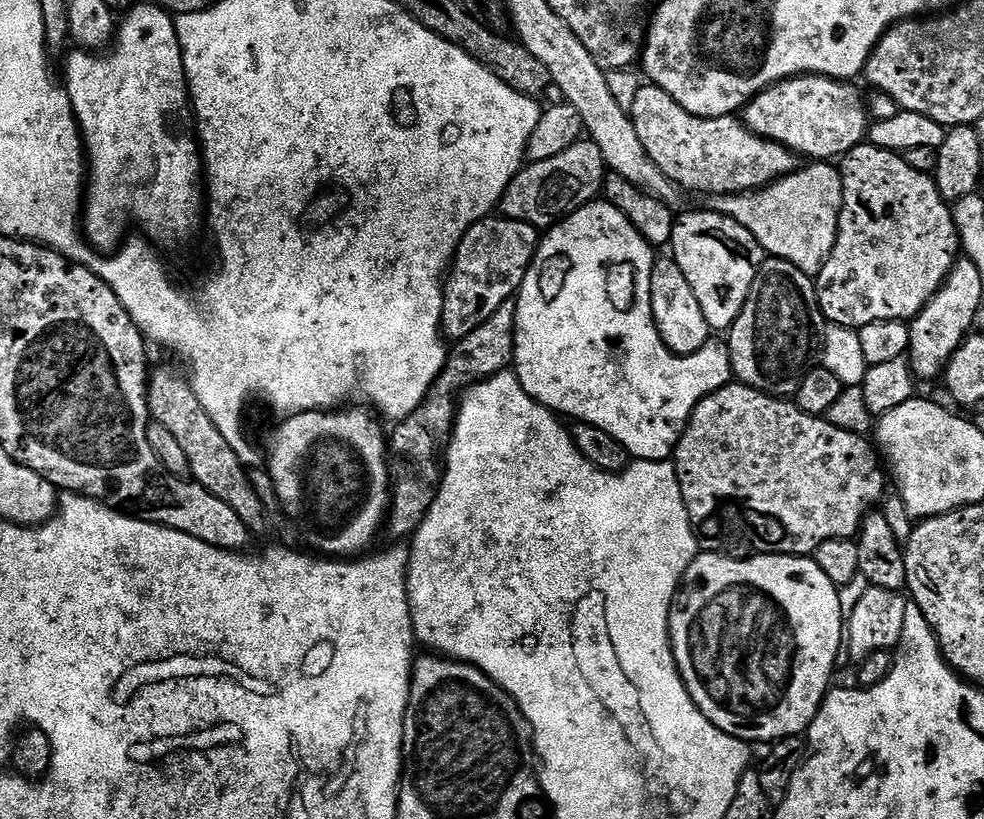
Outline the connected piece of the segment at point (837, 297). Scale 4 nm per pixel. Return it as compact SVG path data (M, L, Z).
M870 142L851 148L842 158L839 169L842 206L838 234L834 250L830 250L830 258L826 258L826 266L814 277L820 313L829 325L853 330L883 320L911 322L940 289L954 257L961 251L949 201L942 198L929 173L914 170L903 155L875 148Z

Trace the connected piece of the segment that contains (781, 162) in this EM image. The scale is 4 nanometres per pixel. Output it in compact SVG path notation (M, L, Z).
M641 86L630 115L654 166L683 191L685 188L688 192L705 192L708 198L754 192L798 167L798 157L792 149L750 131L743 119L735 115L695 116L655 86Z

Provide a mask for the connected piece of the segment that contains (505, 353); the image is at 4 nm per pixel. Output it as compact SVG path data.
M511 299L502 302L502 306L498 306L498 310L482 322L482 326L451 345L444 368L433 379L424 401L393 427L396 429L390 432L386 440L386 452L392 459L390 480L394 485L386 517L386 532L390 535L408 538L420 529L440 488L442 453L452 434L452 427L456 425L458 397L481 380L505 371L512 364L515 341L516 301Z

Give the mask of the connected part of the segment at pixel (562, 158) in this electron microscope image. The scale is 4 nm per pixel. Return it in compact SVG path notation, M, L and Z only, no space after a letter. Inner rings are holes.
M581 138L570 150L546 162L528 162L506 186L498 205L499 215L508 220L526 222L538 230L547 230L582 206L593 203L601 195L606 169L602 150L594 141Z

